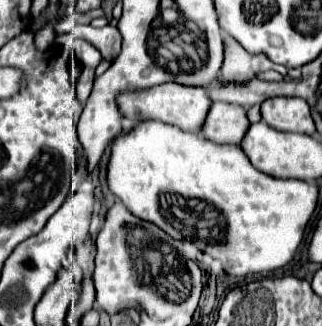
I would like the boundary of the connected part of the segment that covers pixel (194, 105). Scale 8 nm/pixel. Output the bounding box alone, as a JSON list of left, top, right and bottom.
[118,84,212,132]

